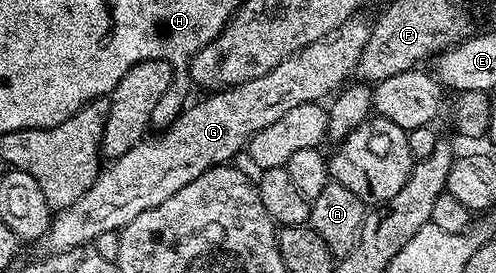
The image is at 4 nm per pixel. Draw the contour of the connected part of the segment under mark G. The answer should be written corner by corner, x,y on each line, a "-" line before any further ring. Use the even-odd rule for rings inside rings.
365,18
347,21
343,26
339,26
339,30
327,34
327,38
319,38
319,42
311,42
311,46
299,50
294,56
287,57
283,62
279,62
279,66
275,66
259,78
214,91
206,95
209,97
199,101
198,104
190,103
184,111
180,112
177,120
157,134
154,140
146,138
131,150
127,150
127,154
112,161
98,176
91,190
87,190
87,194
79,198
79,202
75,202
52,217
49,234
43,240
43,244
49,247
46,249
50,253
66,252
84,244
93,244
99,238
99,234
120,233
121,229
127,227
133,219
139,218
143,210
151,210
159,206
159,202
165,202
167,198
171,198
172,194
177,193
188,182
194,181
199,174
205,173
209,168
228,165
232,161
229,159
240,148
242,151
256,132
271,126
271,122
279,122
279,118
283,118
287,110
295,110
295,106
324,101
324,96
332,97
356,73
359,58
367,46
371,24
369,20
361,19

